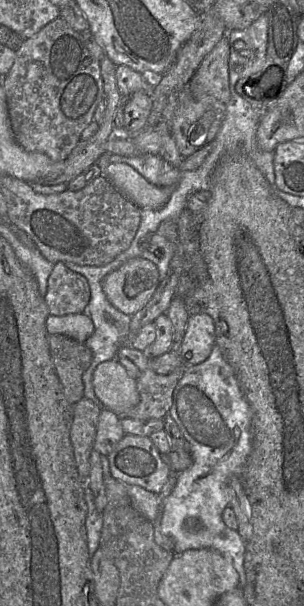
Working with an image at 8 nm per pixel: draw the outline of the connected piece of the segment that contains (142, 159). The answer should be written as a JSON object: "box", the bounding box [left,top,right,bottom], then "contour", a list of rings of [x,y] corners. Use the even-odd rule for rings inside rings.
{"box":[97,152,182,187],"contour":[[[104,152],[97,160],[100,169],[112,162],[130,165],[149,183],[159,187],[175,186],[182,171],[179,167],[174,167],[165,161],[161,155],[142,154],[127,157]]]}

